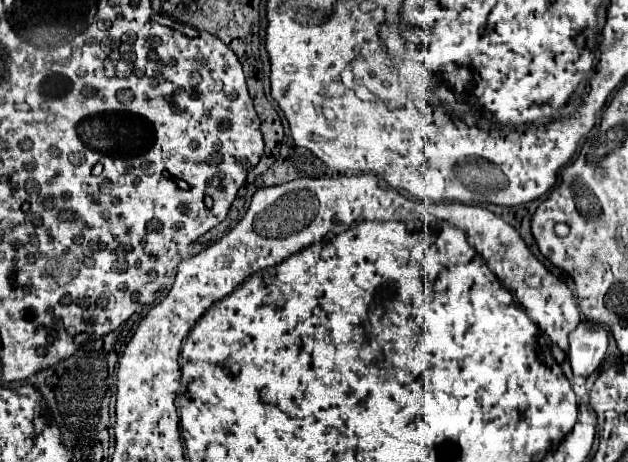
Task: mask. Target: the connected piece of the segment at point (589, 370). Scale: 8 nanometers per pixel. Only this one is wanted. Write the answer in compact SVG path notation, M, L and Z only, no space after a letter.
M581 322L569 336L569 364L575 376L591 376L603 362L607 352L607 330Z

